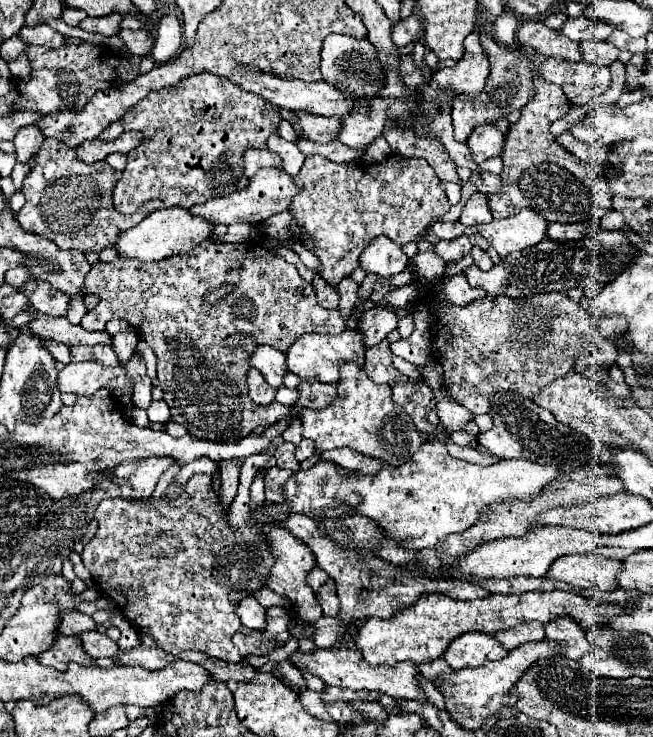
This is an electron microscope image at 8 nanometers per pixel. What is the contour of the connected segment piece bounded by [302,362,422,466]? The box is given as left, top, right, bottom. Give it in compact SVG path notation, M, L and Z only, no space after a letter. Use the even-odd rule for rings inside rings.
M342 364L338 398L324 410L304 410L302 436L316 444L316 454L334 448L352 448L364 456L378 458L390 466L400 466L412 458L422 446L420 432L410 424L410 418L392 400L388 384L374 384L358 364Z

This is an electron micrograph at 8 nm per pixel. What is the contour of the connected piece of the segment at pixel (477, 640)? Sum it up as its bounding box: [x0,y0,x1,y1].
[442,632,508,670]

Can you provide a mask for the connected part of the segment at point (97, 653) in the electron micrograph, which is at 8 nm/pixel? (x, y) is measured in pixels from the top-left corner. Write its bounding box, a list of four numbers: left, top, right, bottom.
[80,630,118,658]

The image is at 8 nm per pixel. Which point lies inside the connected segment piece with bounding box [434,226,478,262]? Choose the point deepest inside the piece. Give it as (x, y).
(454, 250)

